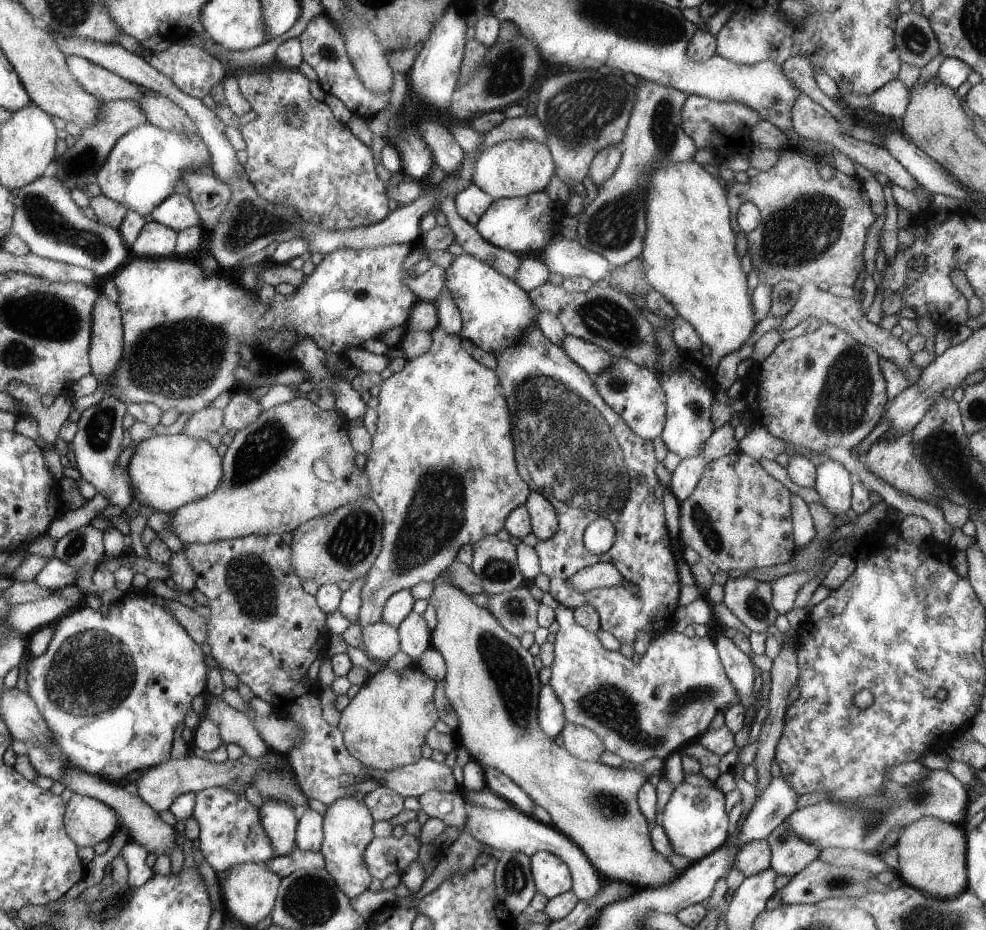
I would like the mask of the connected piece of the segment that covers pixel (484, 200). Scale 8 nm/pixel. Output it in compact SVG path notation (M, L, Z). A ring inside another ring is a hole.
M473 182L468 188L460 191L456 196L456 207L458 214L461 214L471 225L476 226L495 201L493 196L484 192L478 185Z

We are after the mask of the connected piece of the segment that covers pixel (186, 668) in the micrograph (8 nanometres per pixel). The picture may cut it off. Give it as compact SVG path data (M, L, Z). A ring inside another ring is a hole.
M147 588L142 590L132 589L130 592L108 606L104 610L95 610L84 605L70 611L67 615L61 616L54 623L54 634L50 641L48 650L39 657L28 659L28 676L27 676L27 693L34 699L36 706L46 719L47 725L50 726L53 734L53 742L50 747L28 747L28 757L32 766L35 768L38 776L47 776L55 781L63 782L65 774L70 769L80 769L94 776L101 776L115 783L124 782L122 778L135 772L155 767L157 764L163 763L170 758L170 749L172 740L174 740L174 732L176 728L185 722L187 713L190 712L190 702L198 696L204 694L204 688L208 687L206 680L206 658L200 650L200 646L194 646L194 640L190 638L186 629L179 623L179 620L163 607L162 597L149 592Z

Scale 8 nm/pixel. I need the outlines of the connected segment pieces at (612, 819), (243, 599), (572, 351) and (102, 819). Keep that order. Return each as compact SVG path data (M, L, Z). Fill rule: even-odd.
M438 577L433 582L433 594L430 600L433 601L437 612L436 627L431 630L431 646L434 647L444 657L447 673L445 674L444 682L445 694L452 705L452 708L456 711L459 718L459 726L455 735L457 736L458 744L464 745L469 752L471 758L476 760L482 767L496 768L508 778L511 778L538 806L542 806L552 819L551 824L554 825L563 835L566 835L569 839L577 844L582 852L586 855L586 858L592 863L592 866L599 872L602 879L614 879L630 883L632 886L642 889L653 889L664 886L671 883L676 877L682 874L682 871L676 870L670 862L668 862L662 853L659 853L657 849L653 847L652 837L649 835L650 823L647 821L644 813L640 809L640 803L638 801L638 795L640 795L640 788L644 786L645 782L652 774L662 775L665 770L665 761L660 760L658 757L648 758L645 760L639 768L634 770L620 769L620 767L611 767L601 762L586 762L582 759L575 757L573 753L564 746L558 746L554 743L554 738L547 735L539 724L539 708L537 707L538 690L540 690L540 680L538 680L538 672L534 668L534 658L530 656L528 650L524 650L519 637L510 633L498 620L497 617L490 612L490 609L480 607L476 602L472 601L469 594L466 594L464 590L453 586L448 579Z
M251 534L235 539L215 540L209 543L190 543L185 548L190 564L197 572L195 588L208 598L211 618L208 620L207 643L212 648L212 658L222 668L232 670L242 684L246 684L255 696L266 700L278 717L292 719L301 724L301 743L290 749L286 757L301 791L310 799L331 805L343 796L355 796L361 801L364 794L352 790L351 784L371 778L369 770L355 758L344 741L344 733L324 722L320 700L308 688L308 666L320 658L326 650L330 632L326 628L326 614L317 603L315 595L308 594L292 567L292 549L280 535Z
M567 335L560 345L567 356L581 365L592 378L604 373L613 364L614 358L610 353L578 337Z
M74 793L66 806L65 827L79 847L96 846L116 834L117 814L105 802Z

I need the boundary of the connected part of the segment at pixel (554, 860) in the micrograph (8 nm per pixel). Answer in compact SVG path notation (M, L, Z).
M540 851L531 856L531 873L537 892L547 899L568 892L573 887L569 865L558 855Z

